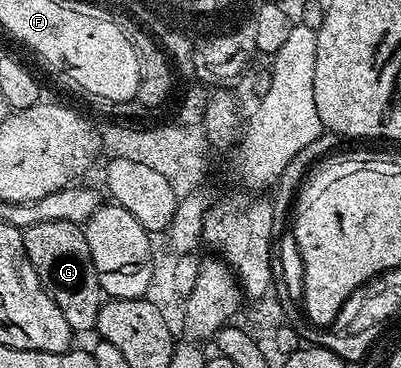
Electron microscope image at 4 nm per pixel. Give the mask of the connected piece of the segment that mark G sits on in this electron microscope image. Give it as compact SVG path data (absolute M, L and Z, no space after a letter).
M36 222L22 233L24 250L30 265L36 270L44 290L60 306L64 322L68 322L71 333L93 333L98 327L98 315L104 303L104 293L96 266L92 266L92 250L88 250L88 238L83 225L72 222Z

